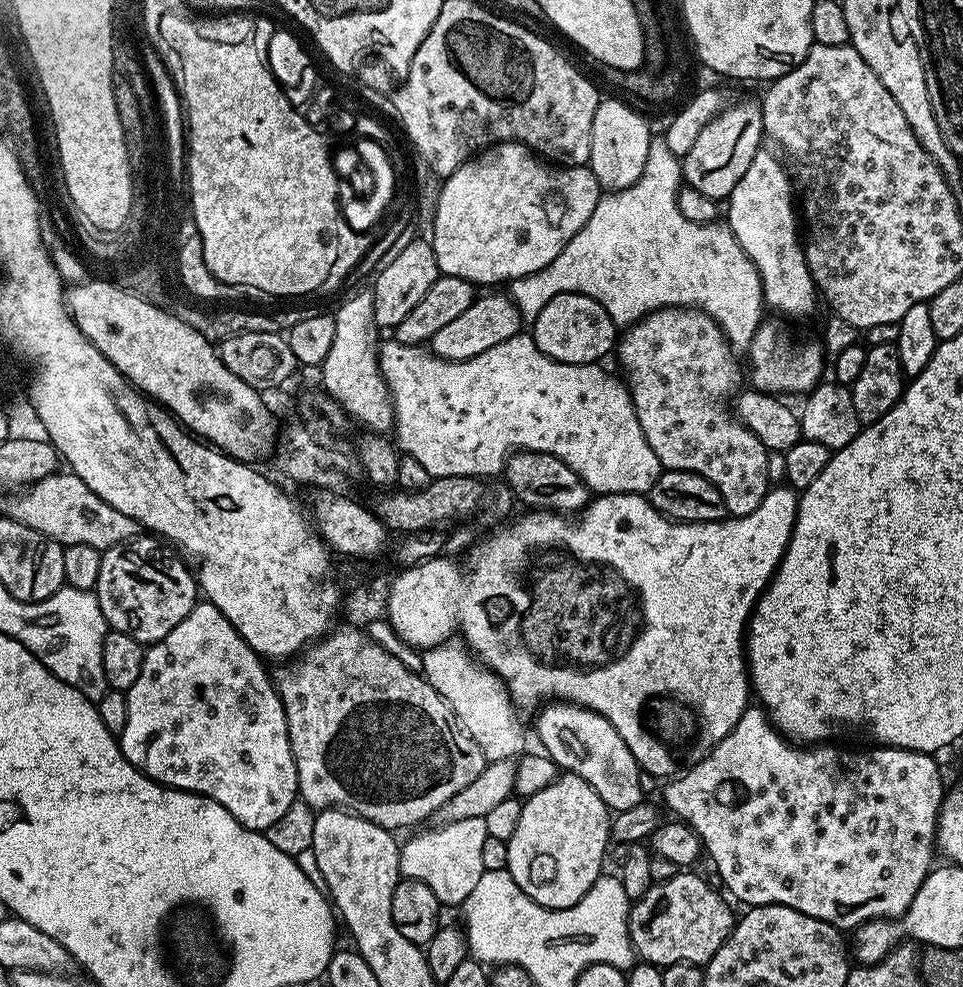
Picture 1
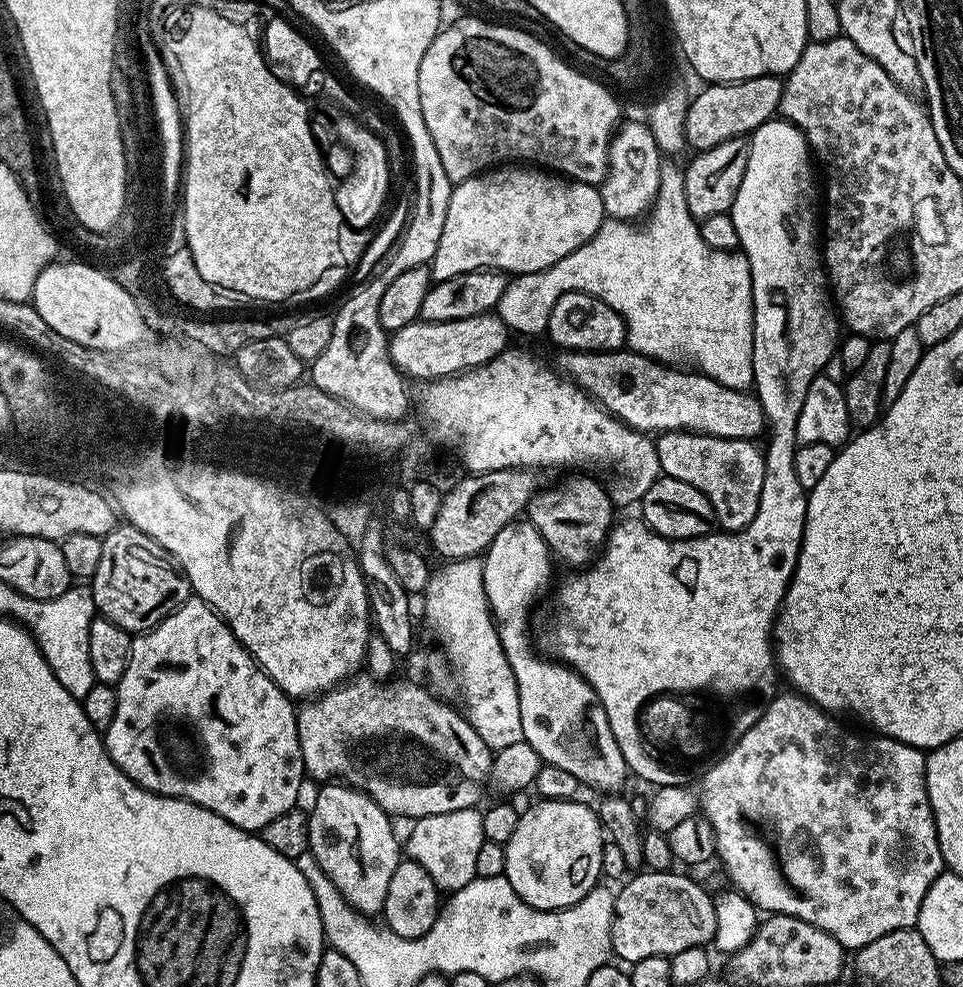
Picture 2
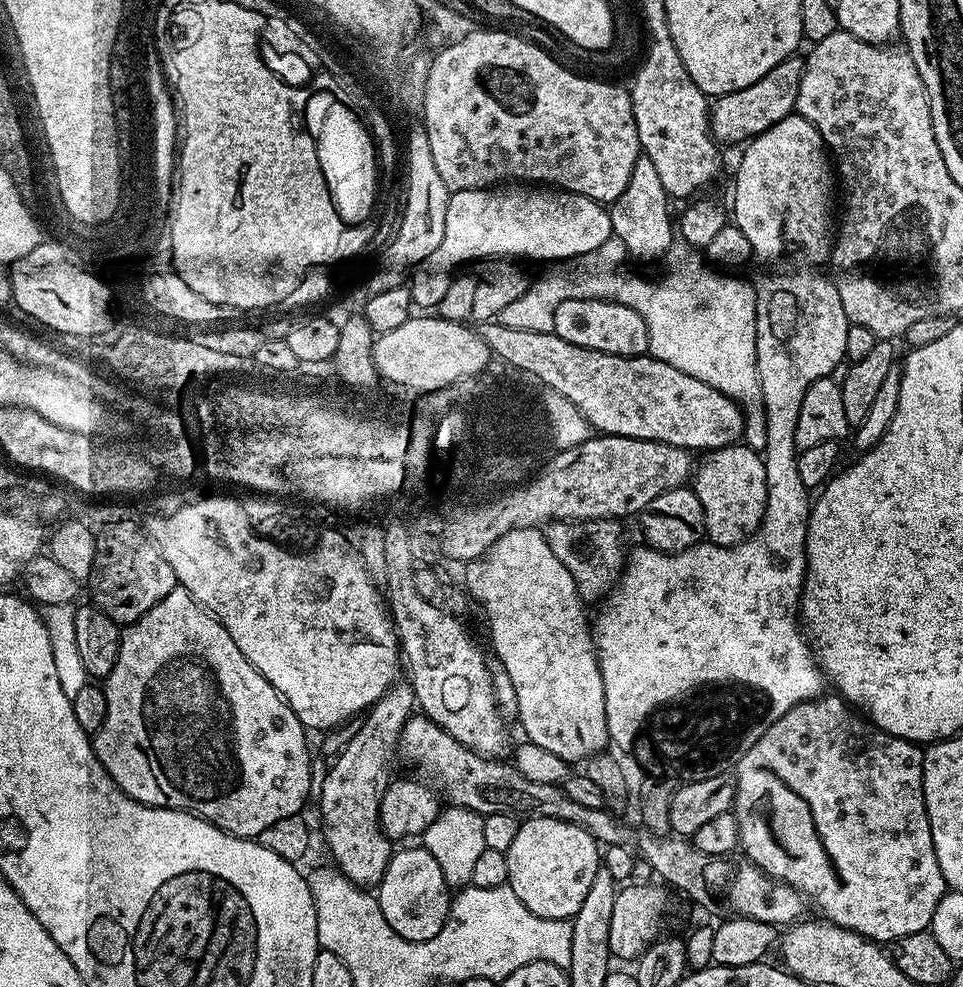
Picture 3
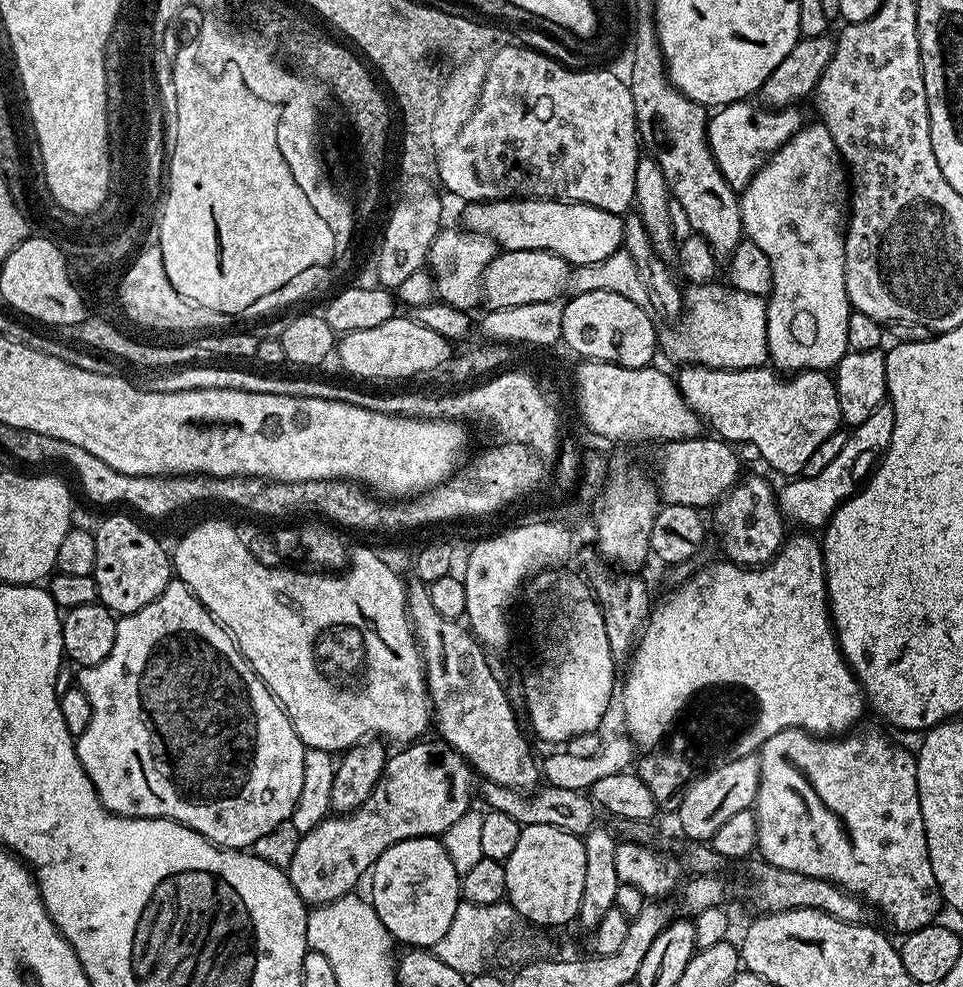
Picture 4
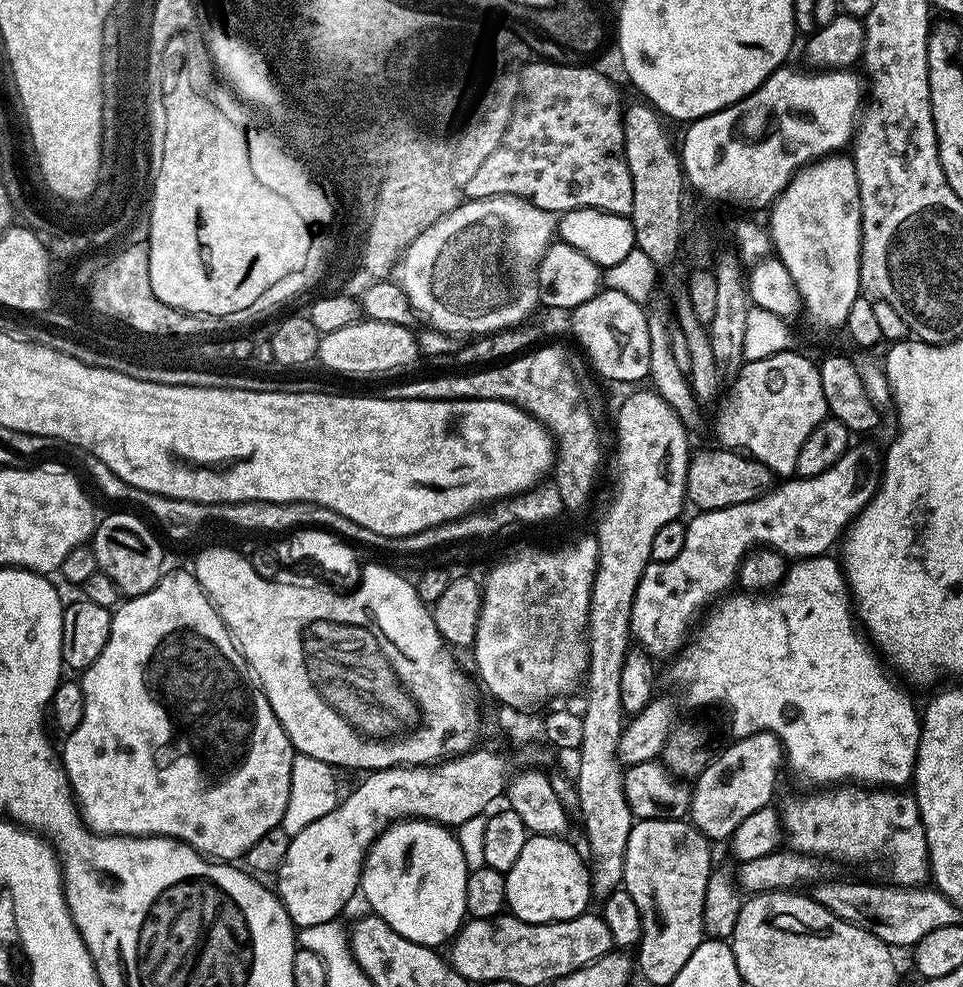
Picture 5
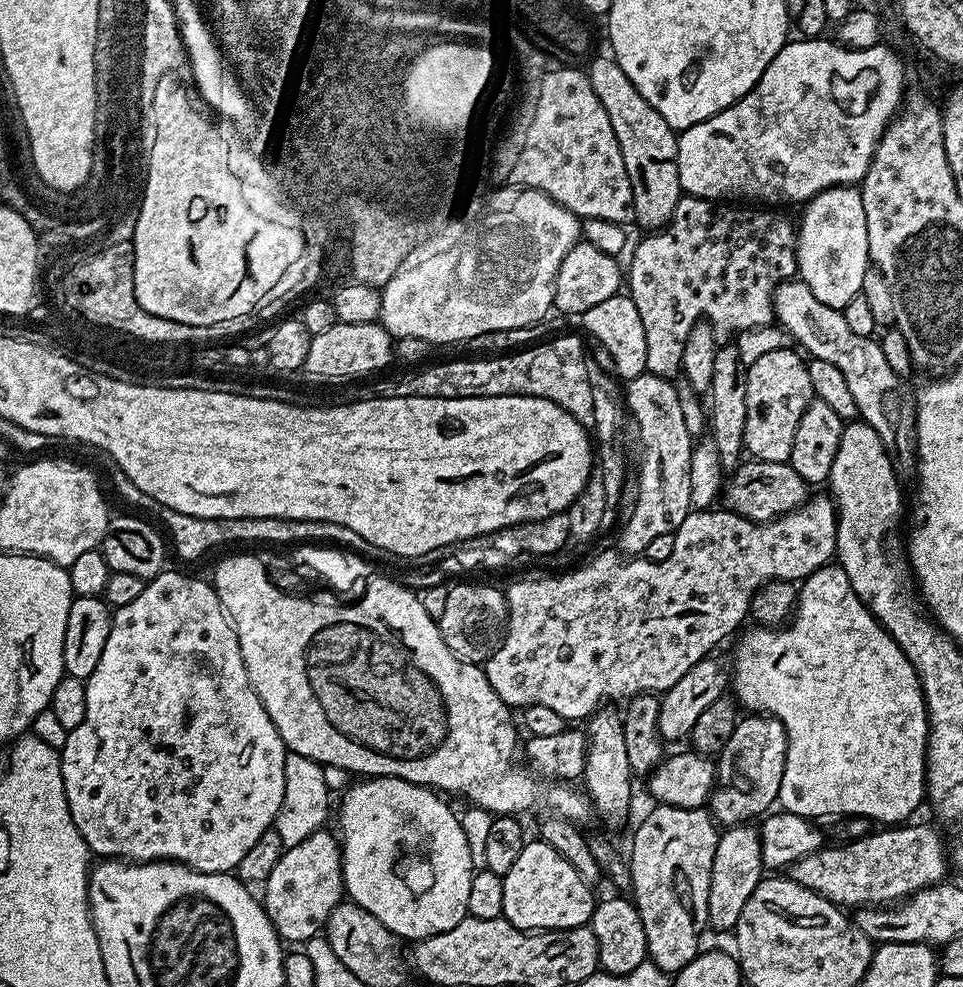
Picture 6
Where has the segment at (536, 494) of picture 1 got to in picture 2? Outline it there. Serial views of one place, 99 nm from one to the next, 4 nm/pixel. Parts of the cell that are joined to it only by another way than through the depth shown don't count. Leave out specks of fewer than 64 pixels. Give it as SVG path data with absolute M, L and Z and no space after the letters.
M578 476L564 480L549 492L537 491L526 509L526 520L537 528L557 561L565 560L576 570L591 565L608 543L608 533L614 523L614 505L609 489L596 480Z

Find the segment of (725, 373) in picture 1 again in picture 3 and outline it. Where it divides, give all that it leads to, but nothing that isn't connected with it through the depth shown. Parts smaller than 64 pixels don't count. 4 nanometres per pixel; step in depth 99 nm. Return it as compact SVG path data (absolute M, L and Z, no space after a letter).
M737 442L725 448L711 449L701 455L690 477L690 487L695 492L698 502L702 502L706 536L713 544L733 548L735 544L745 544L764 523L764 511L768 501L768 479L763 455L757 449L749 448L743 442Z

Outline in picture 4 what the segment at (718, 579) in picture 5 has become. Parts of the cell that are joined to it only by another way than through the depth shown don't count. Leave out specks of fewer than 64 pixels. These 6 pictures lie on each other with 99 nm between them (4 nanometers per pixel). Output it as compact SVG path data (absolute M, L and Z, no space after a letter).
M881 406L870 414L870 418L866 418L866 422L855 425L845 435L842 450L834 457L834 462L830 462L830 466L824 467L819 474L813 476L801 475L799 478L789 479L785 483L788 485L782 490L779 489L778 503L781 513L789 521L792 519L794 523L800 524L796 526L801 529L823 529L838 505L844 503L872 475L876 465L880 463L881 456L888 448L891 433L891 407Z

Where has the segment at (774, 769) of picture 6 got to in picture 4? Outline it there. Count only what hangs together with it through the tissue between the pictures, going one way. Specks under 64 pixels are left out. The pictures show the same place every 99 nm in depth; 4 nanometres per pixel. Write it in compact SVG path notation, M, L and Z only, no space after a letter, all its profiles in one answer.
M744 755L748 756L740 756L737 760L728 760L725 764L718 765L713 772L706 773L705 776L697 775L683 789L678 800L680 828L689 836L687 838L689 841L711 841L712 836L718 834L718 829L730 818L734 818L734 814L755 805L760 785L760 762L755 755Z

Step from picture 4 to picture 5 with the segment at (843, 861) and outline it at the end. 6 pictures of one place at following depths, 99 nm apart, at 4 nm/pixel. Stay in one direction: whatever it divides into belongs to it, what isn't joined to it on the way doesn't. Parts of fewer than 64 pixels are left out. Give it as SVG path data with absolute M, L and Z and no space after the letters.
M844 786L833 796L808 796L805 800L788 800L782 807L782 836L787 847L794 852L807 852L810 856L845 860L856 864L859 860L881 860L888 864L891 883L902 888L918 888L930 880L926 830L920 821L915 795L903 796L900 790L865 790L863 787Z

